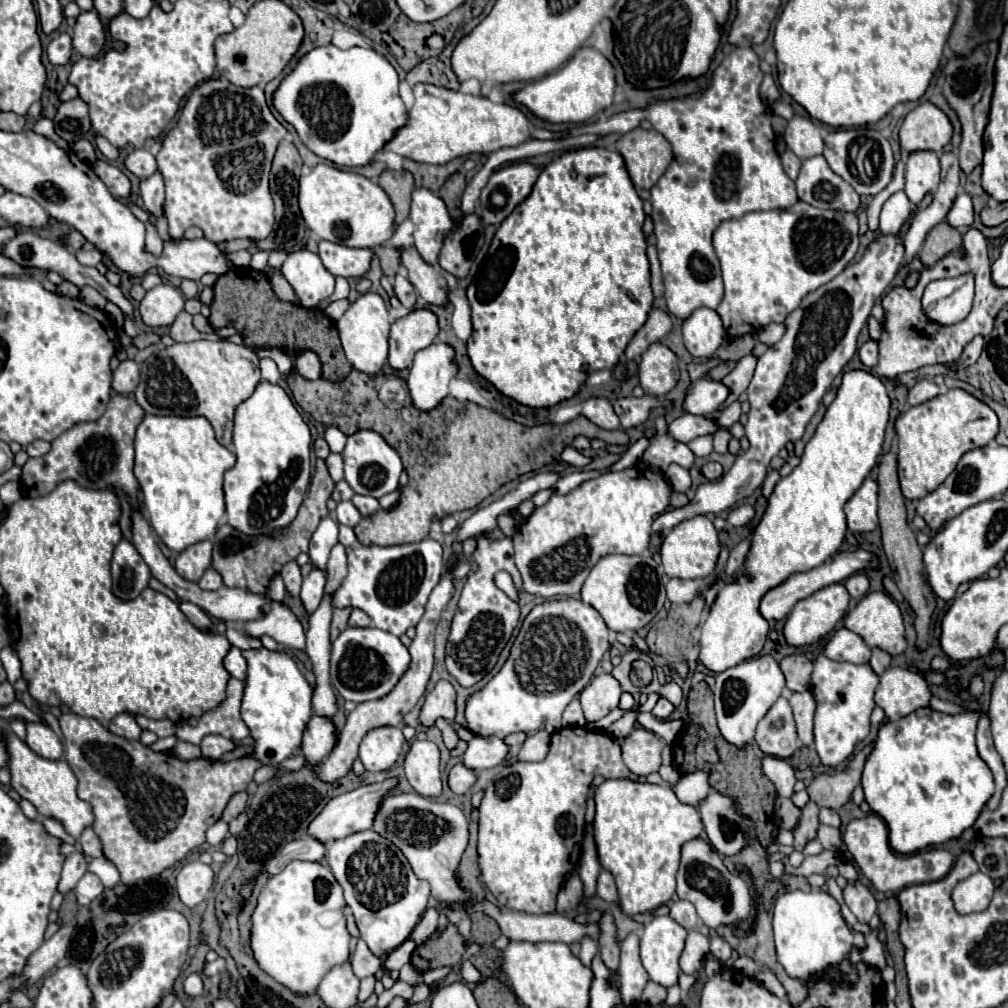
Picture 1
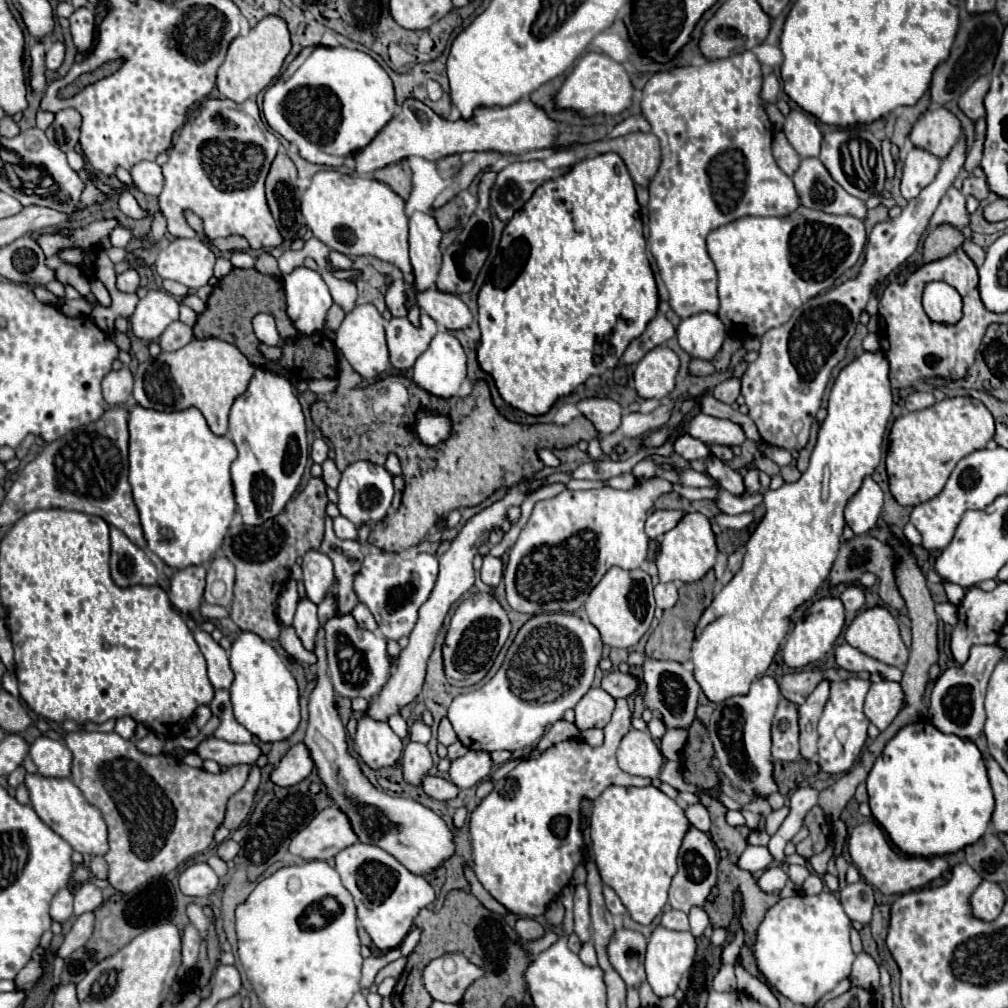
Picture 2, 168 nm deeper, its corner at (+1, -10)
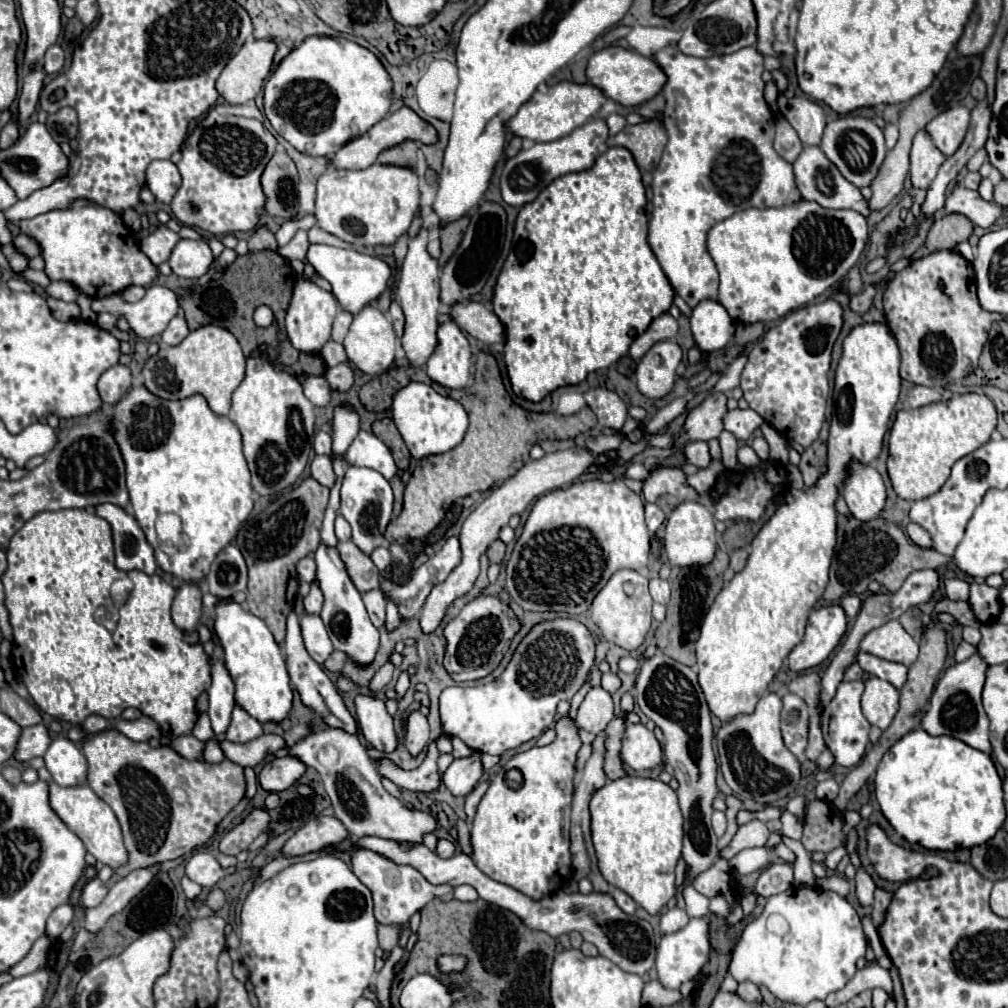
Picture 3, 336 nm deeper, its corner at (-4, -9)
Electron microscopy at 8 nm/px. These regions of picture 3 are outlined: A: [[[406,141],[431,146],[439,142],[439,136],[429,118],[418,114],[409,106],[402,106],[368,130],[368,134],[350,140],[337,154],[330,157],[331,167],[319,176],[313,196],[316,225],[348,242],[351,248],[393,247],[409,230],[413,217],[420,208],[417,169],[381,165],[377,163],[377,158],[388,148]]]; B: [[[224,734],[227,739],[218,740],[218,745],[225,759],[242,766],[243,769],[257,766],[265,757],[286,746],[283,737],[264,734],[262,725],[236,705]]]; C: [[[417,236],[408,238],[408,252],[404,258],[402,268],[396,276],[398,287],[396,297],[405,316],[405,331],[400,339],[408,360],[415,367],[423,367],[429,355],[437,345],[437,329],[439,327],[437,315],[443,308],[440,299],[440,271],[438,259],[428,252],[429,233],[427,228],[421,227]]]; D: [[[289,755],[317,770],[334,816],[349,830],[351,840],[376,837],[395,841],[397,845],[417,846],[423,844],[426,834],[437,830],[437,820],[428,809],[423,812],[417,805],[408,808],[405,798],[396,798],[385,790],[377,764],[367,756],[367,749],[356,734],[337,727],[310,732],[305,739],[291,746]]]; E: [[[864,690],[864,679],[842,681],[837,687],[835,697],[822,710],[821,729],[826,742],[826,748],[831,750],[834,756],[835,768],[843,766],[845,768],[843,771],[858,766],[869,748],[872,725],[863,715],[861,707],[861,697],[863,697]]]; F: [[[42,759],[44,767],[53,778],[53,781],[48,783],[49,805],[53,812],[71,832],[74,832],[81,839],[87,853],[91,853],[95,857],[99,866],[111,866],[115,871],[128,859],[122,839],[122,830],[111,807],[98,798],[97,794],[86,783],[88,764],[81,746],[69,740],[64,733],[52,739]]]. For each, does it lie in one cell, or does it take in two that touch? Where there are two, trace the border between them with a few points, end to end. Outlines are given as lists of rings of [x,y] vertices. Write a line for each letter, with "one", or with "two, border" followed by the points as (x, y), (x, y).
A: two, border (376, 163), (363, 169), (331, 167)
B: two, border (263, 734), (245, 742), (226, 739)
C: one
D: one
E: one
F: two, border (53, 781), (64, 786), (85, 783)

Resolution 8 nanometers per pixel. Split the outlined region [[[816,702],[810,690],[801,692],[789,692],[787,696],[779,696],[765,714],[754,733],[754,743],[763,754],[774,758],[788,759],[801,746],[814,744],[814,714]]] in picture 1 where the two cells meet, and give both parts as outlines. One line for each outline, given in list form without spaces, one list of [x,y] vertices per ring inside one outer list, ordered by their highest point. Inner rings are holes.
[[[808,689],[801,692],[789,692],[787,698],[801,746],[812,746],[814,744],[814,714],[816,711],[813,694]]]
[[[779,696],[765,717],[759,720],[754,743],[765,756],[780,759],[788,759],[801,747],[787,696]]]

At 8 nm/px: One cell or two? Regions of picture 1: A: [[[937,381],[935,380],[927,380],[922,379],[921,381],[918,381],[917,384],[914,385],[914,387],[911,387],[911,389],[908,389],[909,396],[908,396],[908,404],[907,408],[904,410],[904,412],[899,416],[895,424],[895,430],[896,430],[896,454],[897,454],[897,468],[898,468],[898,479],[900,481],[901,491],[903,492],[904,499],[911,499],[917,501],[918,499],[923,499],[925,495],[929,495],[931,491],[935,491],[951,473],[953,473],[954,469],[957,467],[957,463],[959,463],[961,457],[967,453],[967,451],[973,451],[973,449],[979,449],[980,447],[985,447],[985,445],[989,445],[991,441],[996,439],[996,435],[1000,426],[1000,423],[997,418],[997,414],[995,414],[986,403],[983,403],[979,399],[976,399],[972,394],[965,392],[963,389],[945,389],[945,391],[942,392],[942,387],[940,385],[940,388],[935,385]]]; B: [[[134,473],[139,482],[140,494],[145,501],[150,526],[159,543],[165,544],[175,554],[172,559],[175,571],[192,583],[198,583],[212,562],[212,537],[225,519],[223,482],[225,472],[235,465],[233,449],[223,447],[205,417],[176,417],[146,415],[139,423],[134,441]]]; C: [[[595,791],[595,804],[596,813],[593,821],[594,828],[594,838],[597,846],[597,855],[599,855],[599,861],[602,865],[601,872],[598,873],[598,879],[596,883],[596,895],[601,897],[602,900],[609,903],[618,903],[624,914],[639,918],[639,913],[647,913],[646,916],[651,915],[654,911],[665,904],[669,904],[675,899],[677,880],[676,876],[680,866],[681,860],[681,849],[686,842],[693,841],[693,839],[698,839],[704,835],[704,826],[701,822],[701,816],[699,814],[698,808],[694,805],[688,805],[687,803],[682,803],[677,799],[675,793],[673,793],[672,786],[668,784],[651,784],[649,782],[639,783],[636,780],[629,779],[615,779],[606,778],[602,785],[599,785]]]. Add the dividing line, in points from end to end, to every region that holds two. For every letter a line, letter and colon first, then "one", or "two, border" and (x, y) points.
A: two, border (942, 392), (933, 398), (907, 407)
B: two, border (211, 540), (209, 538), (198, 540), (175, 555)
C: two, border (602, 868), (613, 876), (617, 891), (617, 902)

